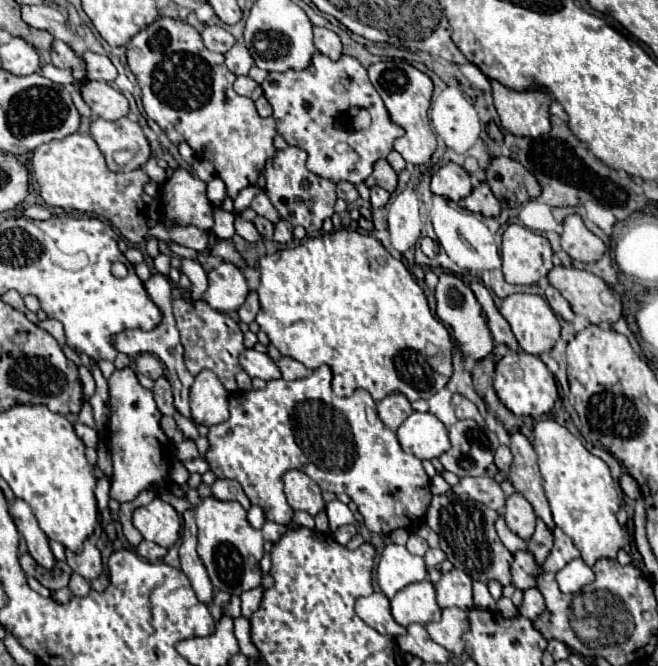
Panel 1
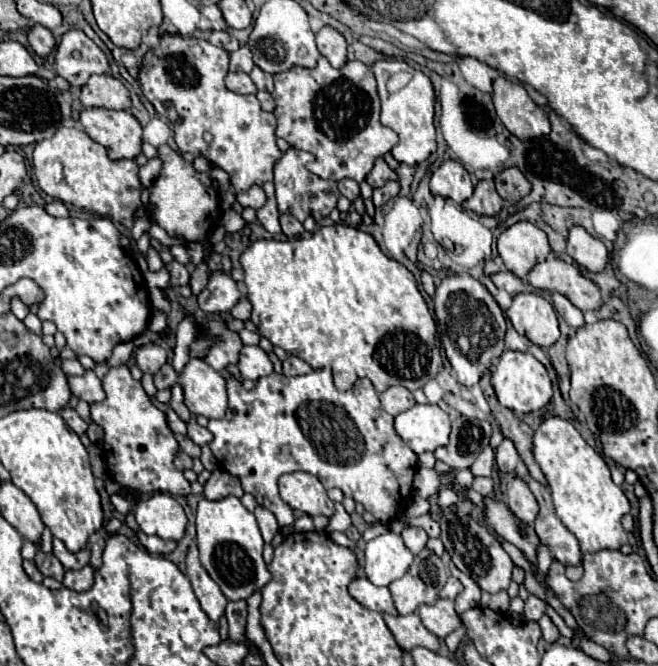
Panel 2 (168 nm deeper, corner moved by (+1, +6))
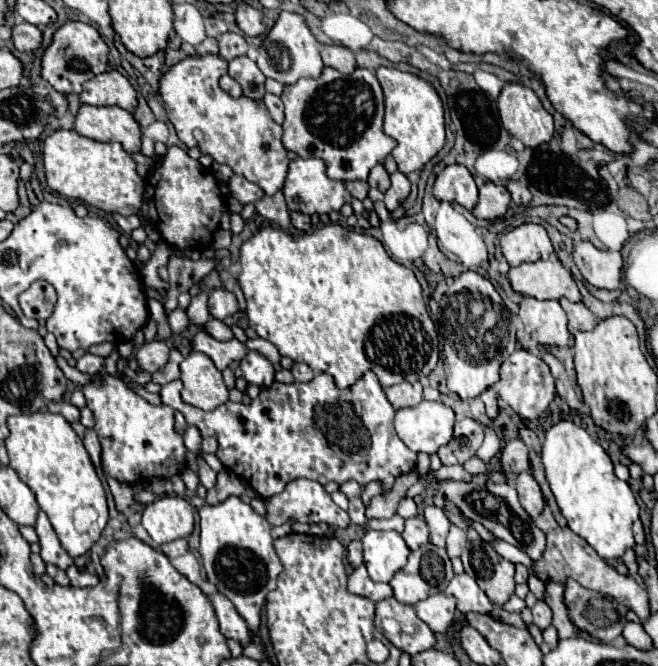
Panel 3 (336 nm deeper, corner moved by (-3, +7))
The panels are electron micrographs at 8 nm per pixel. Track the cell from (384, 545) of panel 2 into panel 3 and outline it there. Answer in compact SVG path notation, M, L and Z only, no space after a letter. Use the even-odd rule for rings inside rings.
M369 530L363 534L361 542L367 572L375 582L389 582L395 572L399 572L407 564L407 556L411 554L403 536L395 530Z

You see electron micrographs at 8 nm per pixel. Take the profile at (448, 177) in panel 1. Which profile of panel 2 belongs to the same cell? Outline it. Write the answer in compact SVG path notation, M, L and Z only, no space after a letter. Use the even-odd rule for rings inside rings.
M445 161L431 175L431 193L463 203L473 195L471 177L459 161Z

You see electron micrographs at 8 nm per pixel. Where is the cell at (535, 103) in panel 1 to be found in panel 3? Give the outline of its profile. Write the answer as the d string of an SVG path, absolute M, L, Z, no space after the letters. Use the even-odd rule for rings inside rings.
M519 82L503 86L499 116L505 130L519 138L527 148L537 148L553 138L553 116L543 108L535 92Z

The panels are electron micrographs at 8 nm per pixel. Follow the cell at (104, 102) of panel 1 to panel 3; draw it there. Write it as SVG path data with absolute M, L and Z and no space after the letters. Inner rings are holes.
M103 72L99 76L95 76L93 80L83 84L83 92L79 94L79 100L83 104L91 104L91 106L119 106L127 112L135 112L137 108L137 92L131 86L131 82L115 72Z

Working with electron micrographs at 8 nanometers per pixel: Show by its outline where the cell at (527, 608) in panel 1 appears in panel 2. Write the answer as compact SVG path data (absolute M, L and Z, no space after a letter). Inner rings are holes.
M529 595L529 599L525 601L525 617L529 621L539 621L545 615L545 601L541 601L535 595Z

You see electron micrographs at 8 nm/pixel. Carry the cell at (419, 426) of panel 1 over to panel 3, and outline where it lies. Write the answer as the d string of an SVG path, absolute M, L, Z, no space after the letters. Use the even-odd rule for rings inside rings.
M423 400L415 408L395 412L395 430L413 452L435 454L453 436L455 414L443 402Z

